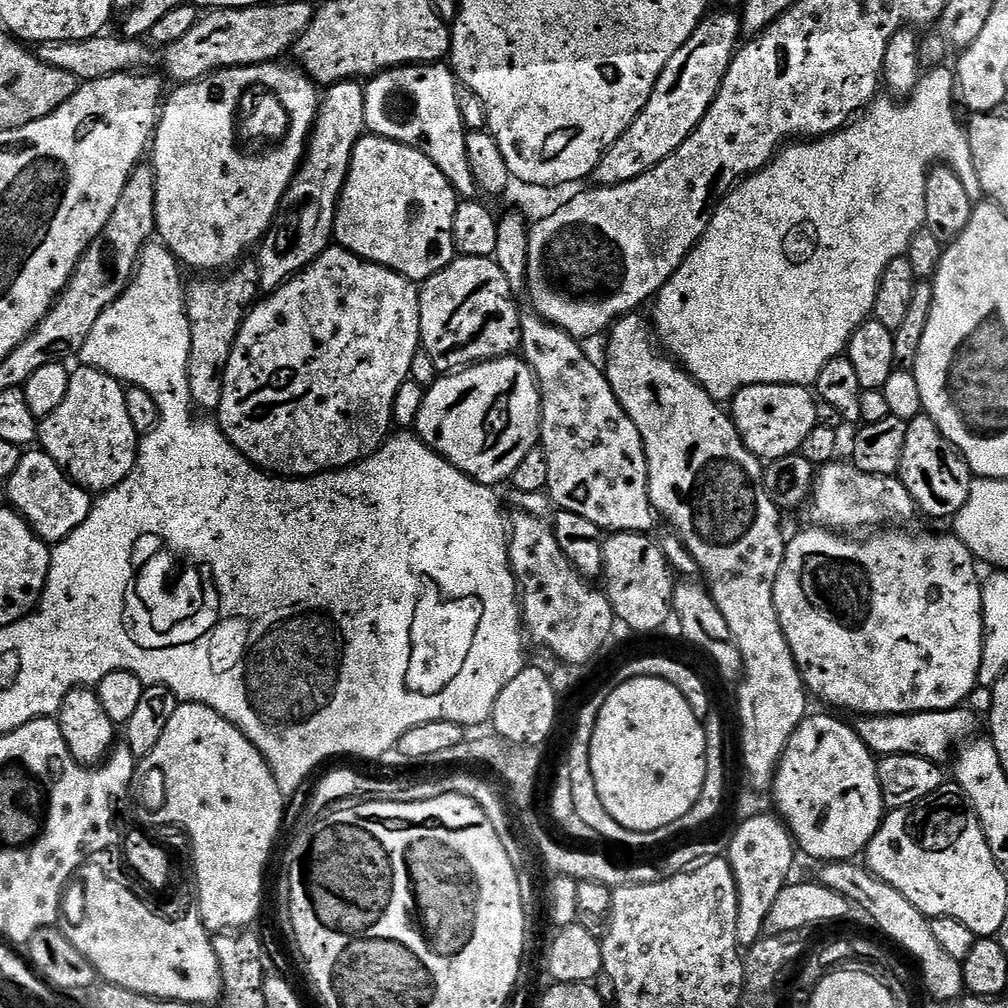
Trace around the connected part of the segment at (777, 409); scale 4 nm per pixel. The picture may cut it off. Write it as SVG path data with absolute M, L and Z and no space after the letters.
M751 384L732 397L730 415L736 423L741 442L761 461L769 462L799 453L802 442L806 442L806 434L816 428L817 403L817 397L802 384Z

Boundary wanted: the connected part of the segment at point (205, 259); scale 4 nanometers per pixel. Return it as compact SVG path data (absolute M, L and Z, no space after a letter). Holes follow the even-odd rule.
M273 62L252 64L248 68L221 68L219 72L205 76L203 80L180 84L177 92L164 104L164 113L156 128L156 141L152 144L150 157L152 169L156 171L156 231L164 247L185 269L197 268L200 271L197 273L200 274L218 274L222 268L228 270L237 262L243 261L247 257L244 255L251 248L253 251L271 230L274 218L280 211L282 198L304 162L304 153L308 151L308 137L316 122L322 92L307 72L296 66L283 68L282 65L283 63ZM248 84L256 90L260 90L264 84L278 88L294 124L290 142L286 142L284 148L252 160L246 160L246 155L239 150L242 134L238 134L240 130L232 124L232 120L236 120L236 100Z

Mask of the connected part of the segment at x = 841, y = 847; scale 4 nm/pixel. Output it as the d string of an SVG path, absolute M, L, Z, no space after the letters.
M805 716L782 754L770 789L770 796L776 799L775 811L803 855L805 852L810 859L819 862L856 860L859 852L861 855L867 849L886 815L877 763L877 757L862 743L851 723L843 724L832 716Z

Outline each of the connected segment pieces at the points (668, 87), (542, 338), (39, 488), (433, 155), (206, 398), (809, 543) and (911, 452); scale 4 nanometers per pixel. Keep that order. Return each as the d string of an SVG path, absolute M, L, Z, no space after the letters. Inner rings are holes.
M723 10L713 11L705 15L700 25L690 34L690 38L666 62L646 106L634 118L634 122L610 146L608 151L598 162L594 173L597 185L609 188L615 184L625 184L634 178L638 178L643 172L649 172L654 166L658 166L706 118L722 82L726 78L726 70L730 70L732 59L735 58L741 47L742 20L735 11ZM713 15L713 16L712 16Z
M539 318L521 319L520 348L523 359L532 367L540 387L539 443L550 466L547 495L557 509L582 514L605 533L651 533L652 523L658 520L648 493L648 463L642 434L630 422L626 410L618 402L610 386L605 369L600 368L583 352L581 341Z
M28 450L21 455L18 470L14 470L12 477L6 481L6 488L8 488L9 500L7 503L23 516L33 532L49 546L59 544L74 530L78 530L78 526L82 526L82 522L86 522L94 503L93 493L89 492L87 488L83 488L81 484L75 484L58 466L58 462L54 462L54 458L50 458L50 454L46 454L42 450Z
M444 62L387 68L367 81L364 127L371 135L405 144L426 154L426 158L430 158L430 162L434 162L434 166L438 166L450 181L457 197L472 198L478 189L474 174L470 174L470 158L466 158L468 132L462 114L458 114L457 83L451 67Z
M241 263L235 270L229 271L225 280L196 278L200 280L189 283L186 288L186 311L192 324L188 381L193 405L199 411L201 408L204 414L215 413L220 407L224 371L230 362L236 335L260 292L260 269L255 263L248 263Z
M808 526L805 532L800 532L796 537L787 541L784 549L784 561L778 570L778 578L774 582L774 606L776 613L780 619L782 630L786 634L786 642L790 646L790 650L794 654L797 666L804 675L804 687L808 689L813 697L816 696L820 700L825 700L828 704L833 704L836 708L845 708L848 712L856 712L860 716L897 716L898 714L910 714L911 712L941 712L942 710L950 710L951 708L961 707L965 703L964 700L972 691L977 691L978 681L980 679L980 663L982 662L982 646L984 645L984 615L982 614L982 576L976 573L978 569L978 561L969 550L959 540L955 534L948 536L911 536L910 533L904 532L908 530L900 530L897 536L880 536L884 534L872 534L869 540L860 540L864 538L845 538L843 535L835 532L829 532L827 528L817 528Z
M921 414L908 421L898 479L906 486L923 515L925 512L928 516L952 518L962 510L962 506L966 506L974 477L964 455L945 438L938 426L934 426L929 416Z

